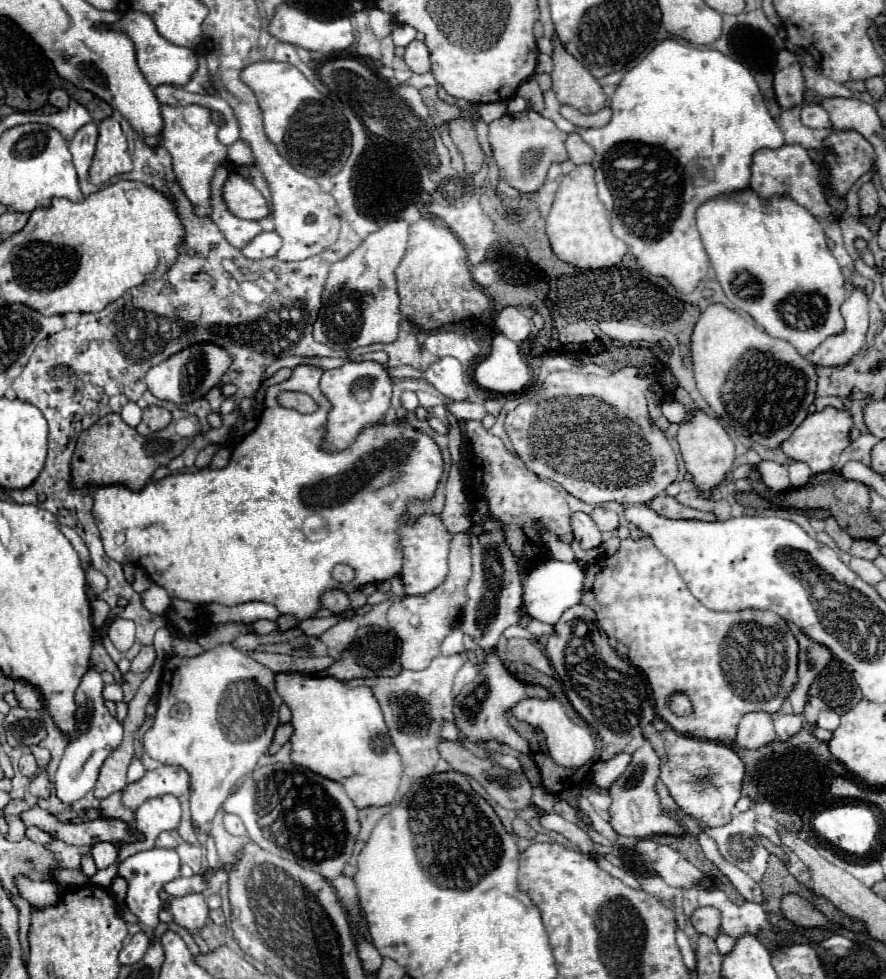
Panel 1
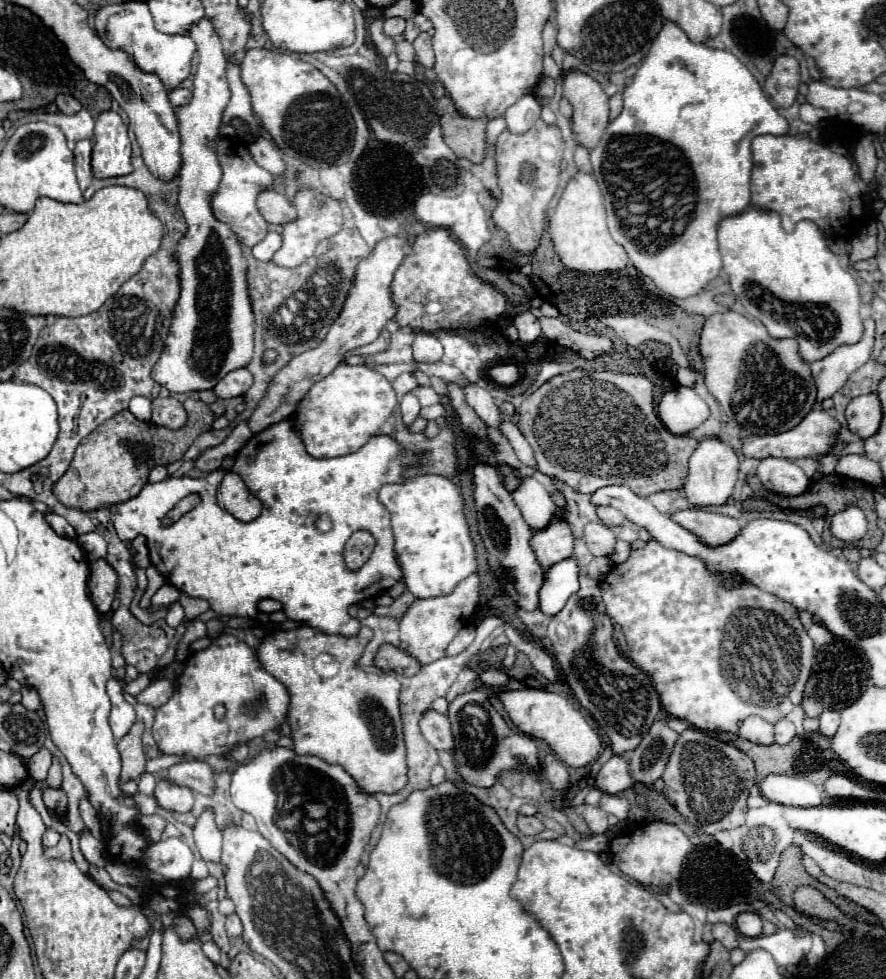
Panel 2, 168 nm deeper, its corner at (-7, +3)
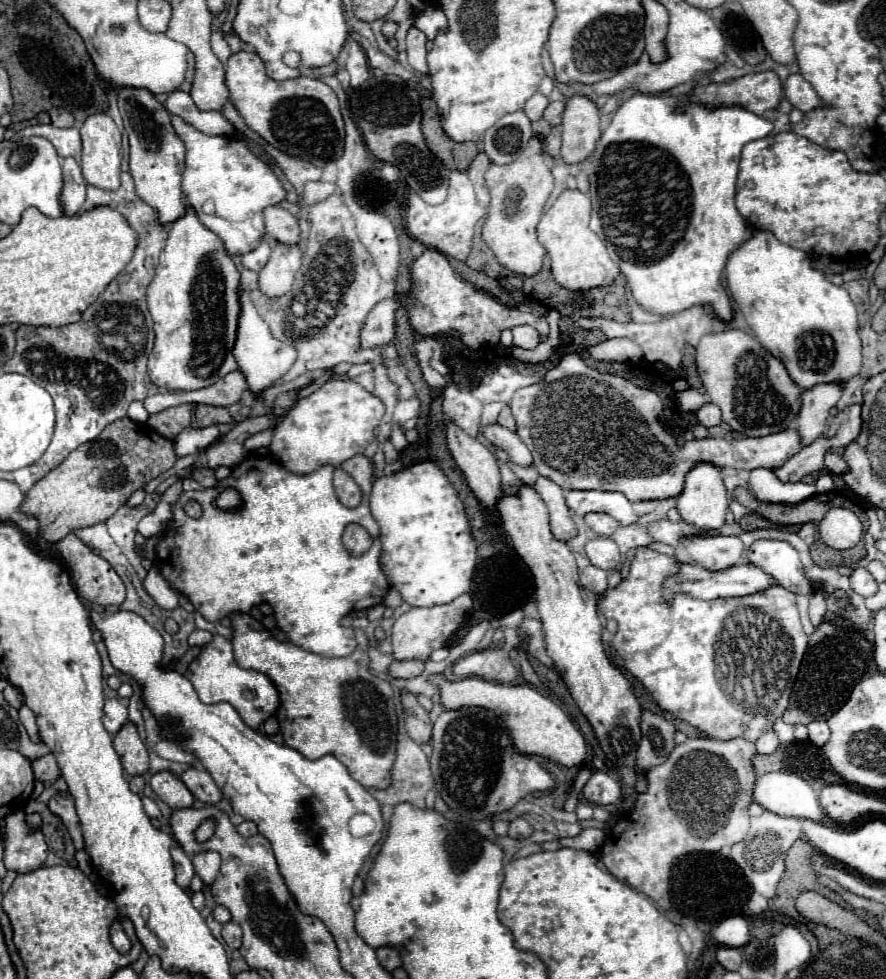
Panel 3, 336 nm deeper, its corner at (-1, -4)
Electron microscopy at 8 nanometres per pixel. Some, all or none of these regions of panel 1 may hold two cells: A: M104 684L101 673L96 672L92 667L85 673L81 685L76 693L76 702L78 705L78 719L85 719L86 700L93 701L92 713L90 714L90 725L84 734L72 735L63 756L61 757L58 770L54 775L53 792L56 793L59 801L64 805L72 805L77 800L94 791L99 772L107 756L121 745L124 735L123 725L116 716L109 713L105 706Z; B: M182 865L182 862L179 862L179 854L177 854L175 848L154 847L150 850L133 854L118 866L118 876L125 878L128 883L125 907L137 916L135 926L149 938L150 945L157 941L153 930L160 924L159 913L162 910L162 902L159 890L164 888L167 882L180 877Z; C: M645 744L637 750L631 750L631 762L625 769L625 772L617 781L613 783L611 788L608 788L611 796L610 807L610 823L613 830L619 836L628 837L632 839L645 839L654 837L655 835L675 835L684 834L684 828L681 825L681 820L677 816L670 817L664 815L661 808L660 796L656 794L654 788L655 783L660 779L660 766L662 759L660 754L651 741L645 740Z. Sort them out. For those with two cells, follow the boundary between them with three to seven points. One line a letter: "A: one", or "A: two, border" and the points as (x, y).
A: one
B: one
C: one

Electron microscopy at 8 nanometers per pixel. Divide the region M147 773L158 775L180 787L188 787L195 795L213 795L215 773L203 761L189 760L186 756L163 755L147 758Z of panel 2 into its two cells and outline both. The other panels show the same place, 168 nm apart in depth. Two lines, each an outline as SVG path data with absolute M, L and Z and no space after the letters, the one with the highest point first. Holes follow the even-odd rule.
M160 754L154 758L147 758L147 773L152 773L155 775L160 775L161 773L168 770L169 767L179 763L179 761L187 760L186 756L177 756L177 755L163 755Z
M189 759L179 761L159 777L180 787L188 787L195 795L209 796L213 795L215 790L215 773L203 761Z

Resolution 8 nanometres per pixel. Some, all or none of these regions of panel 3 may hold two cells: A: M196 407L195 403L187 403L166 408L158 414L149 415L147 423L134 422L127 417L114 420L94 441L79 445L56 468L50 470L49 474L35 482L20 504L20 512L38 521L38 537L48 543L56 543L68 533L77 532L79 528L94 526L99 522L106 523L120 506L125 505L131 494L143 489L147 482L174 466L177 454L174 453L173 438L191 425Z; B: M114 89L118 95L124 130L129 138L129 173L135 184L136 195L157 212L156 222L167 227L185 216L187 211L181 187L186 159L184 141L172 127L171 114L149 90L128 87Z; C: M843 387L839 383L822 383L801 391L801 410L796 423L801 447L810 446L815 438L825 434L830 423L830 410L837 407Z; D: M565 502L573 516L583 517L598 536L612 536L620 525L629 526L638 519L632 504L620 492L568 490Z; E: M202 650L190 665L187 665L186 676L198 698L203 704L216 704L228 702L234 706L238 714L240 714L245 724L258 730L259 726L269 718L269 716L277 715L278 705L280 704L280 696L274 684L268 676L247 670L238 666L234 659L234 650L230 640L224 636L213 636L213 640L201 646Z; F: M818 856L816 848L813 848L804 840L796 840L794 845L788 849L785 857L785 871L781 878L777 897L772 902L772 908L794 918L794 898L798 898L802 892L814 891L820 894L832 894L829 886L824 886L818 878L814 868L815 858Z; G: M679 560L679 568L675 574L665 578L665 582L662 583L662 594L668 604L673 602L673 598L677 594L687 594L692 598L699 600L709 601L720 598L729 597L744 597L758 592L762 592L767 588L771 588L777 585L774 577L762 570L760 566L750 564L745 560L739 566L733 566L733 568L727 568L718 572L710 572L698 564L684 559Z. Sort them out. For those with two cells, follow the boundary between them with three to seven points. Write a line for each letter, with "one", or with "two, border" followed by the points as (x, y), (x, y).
A: two, border (147, 422), (157, 433), (172, 440)
B: one
C: one
D: two, border (582, 516), (588, 512), (604, 512), (611, 515), (620, 524)
E: one
F: one
G: one

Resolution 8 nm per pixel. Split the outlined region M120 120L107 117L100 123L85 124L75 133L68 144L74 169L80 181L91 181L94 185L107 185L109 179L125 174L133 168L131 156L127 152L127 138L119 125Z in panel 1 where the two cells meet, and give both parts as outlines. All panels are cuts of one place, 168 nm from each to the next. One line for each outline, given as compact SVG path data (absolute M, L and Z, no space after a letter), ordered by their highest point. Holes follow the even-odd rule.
M107 117L98 123L98 137L89 167L88 181L94 185L107 185L109 179L125 174L133 168L127 152L127 138L119 125L120 120Z
M92 121L80 128L68 144L74 169L80 181L88 181L89 167L95 155L97 137L98 125Z

